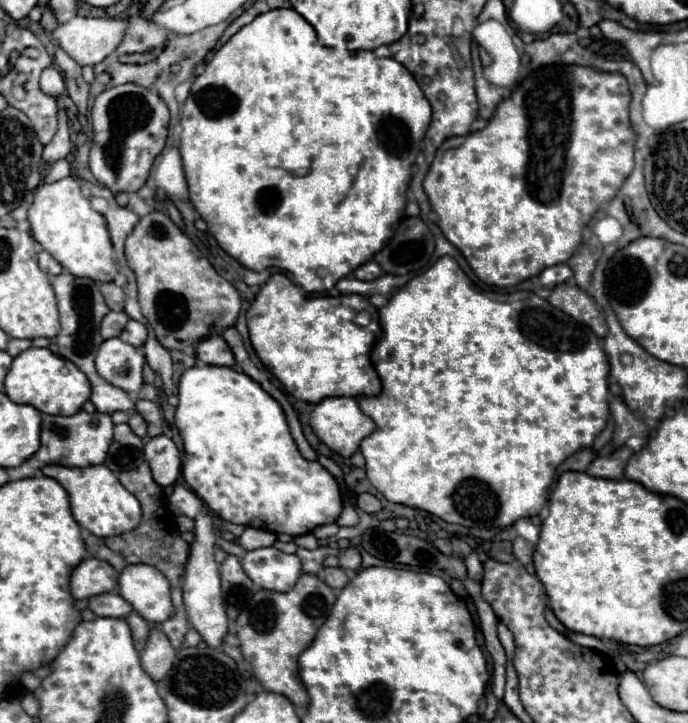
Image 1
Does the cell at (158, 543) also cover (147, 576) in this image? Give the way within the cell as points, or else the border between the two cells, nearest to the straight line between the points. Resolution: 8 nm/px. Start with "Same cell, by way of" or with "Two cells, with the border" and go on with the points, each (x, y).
Two cells, with the border (128, 564), (144, 563), (152, 565), (161, 571), (170, 583), (174, 613), (159, 626)

